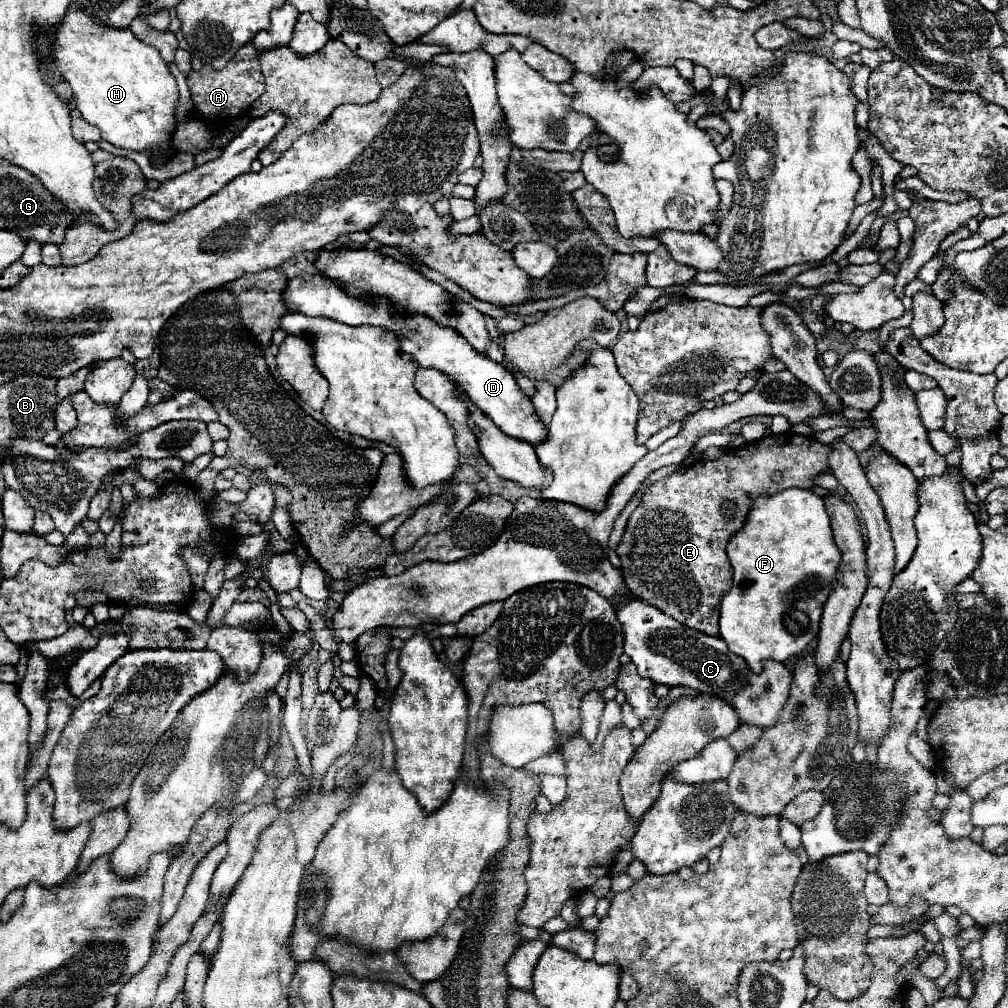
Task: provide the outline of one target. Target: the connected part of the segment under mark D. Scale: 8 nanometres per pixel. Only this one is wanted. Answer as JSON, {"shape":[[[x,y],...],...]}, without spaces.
{"shape":[[[314,274],[314,276],[298,276],[288,282],[288,292],[284,292],[288,310],[292,312],[302,312],[308,316],[328,316],[334,320],[340,320],[342,324],[350,326],[362,326],[362,324],[372,324],[372,326],[382,326],[390,332],[394,332],[404,346],[404,352],[412,354],[414,360],[424,366],[424,368],[436,368],[444,372],[448,378],[452,378],[458,386],[464,388],[468,398],[508,436],[520,438],[530,442],[532,446],[538,446],[546,440],[548,430],[536,420],[536,412],[532,408],[532,400],[520,390],[516,384],[512,372],[508,372],[502,364],[490,360],[486,354],[476,352],[470,342],[460,334],[454,332],[454,328],[442,326],[432,322],[428,316],[418,316],[418,312],[398,312],[398,306],[392,304],[392,300],[384,296],[352,296],[336,280],[324,276],[324,274]]]}

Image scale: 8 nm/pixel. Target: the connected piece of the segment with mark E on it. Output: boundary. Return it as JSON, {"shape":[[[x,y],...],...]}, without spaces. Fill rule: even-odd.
{"shape":[[[788,430],[788,434],[778,434],[778,436],[772,434],[772,436],[768,436],[768,438],[760,440],[760,442],[750,442],[750,444],[746,444],[746,446],[742,446],[742,448],[728,448],[726,454],[732,454],[732,456],[722,456],[720,460],[714,460],[714,462],[712,462],[712,460],[700,460],[700,462],[688,466],[682,474],[672,474],[672,476],[668,476],[668,478],[652,484],[652,486],[646,490],[640,506],[632,512],[632,516],[630,516],[630,520],[628,520],[628,524],[626,524],[626,532],[624,532],[624,536],[622,536],[622,540],[620,540],[618,548],[616,548],[618,556],[620,556],[620,560],[622,560],[622,568],[620,568],[620,570],[622,570],[622,576],[624,576],[626,586],[628,586],[628,588],[632,590],[632,594],[636,594],[640,600],[644,600],[644,602],[660,608],[666,616],[672,616],[672,618],[678,620],[680,624],[684,624],[684,626],[688,626],[688,628],[694,628],[694,630],[700,630],[700,632],[704,632],[704,634],[708,634],[708,636],[718,636],[718,606],[720,606],[720,600],[726,596],[726,592],[732,588],[732,568],[730,568],[730,562],[728,562],[728,558],[726,558],[726,544],[730,542],[730,538],[732,538],[736,532],[740,532],[740,530],[744,528],[744,522],[746,522],[746,516],[748,516],[748,508],[752,508],[754,498],[756,498],[756,496],[772,496],[772,494],[776,494],[778,484],[772,482],[772,478],[770,478],[772,472],[776,472],[776,470],[782,472],[782,476],[784,476],[784,486],[782,486],[782,482],[780,482],[780,488],[792,488],[792,486],[812,488],[812,486],[814,486],[814,484],[812,484],[812,478],[814,478],[816,474],[828,470],[828,452],[830,452],[830,446],[820,444],[820,442],[816,442],[816,440],[810,438],[810,436],[800,436],[800,434],[794,434],[794,432]],[[722,500],[734,500],[734,502],[738,504],[738,514],[736,514],[732,520],[724,520],[724,516],[720,514],[720,502],[722,502]]]}

